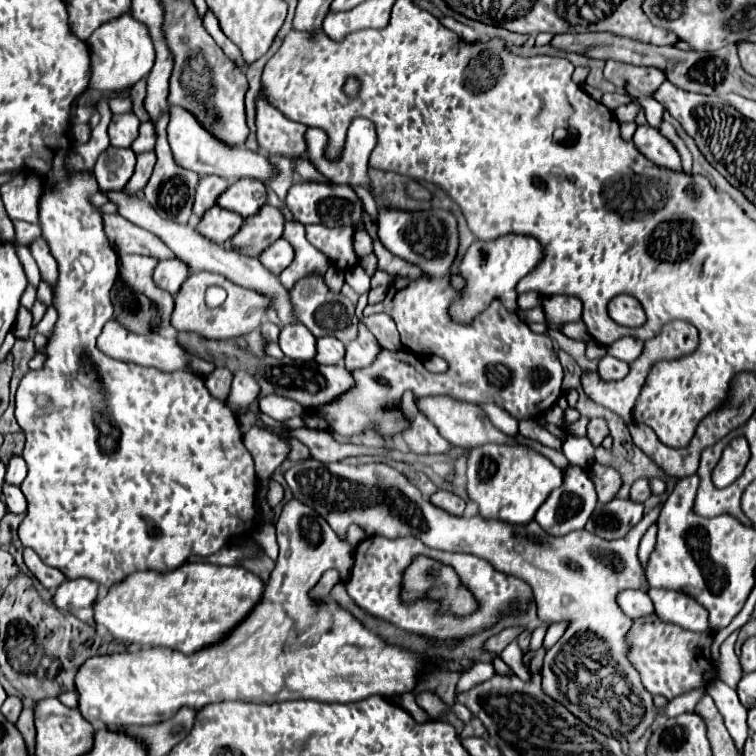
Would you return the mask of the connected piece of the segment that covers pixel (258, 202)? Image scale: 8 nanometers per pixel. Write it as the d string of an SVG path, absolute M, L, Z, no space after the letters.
M238 179L234 185L230 185L218 199L218 205L224 209L232 209L240 213L242 217L256 215L262 205L266 205L268 193L266 185L258 179Z

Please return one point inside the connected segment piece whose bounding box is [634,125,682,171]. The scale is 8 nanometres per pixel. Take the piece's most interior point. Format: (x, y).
(651, 142)

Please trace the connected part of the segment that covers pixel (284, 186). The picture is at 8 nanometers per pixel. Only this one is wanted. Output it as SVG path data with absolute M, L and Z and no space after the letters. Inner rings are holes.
M268 155L268 161L276 169L276 173L270 179L270 189L284 201L290 185L294 183L292 161L288 157L280 157L280 155Z

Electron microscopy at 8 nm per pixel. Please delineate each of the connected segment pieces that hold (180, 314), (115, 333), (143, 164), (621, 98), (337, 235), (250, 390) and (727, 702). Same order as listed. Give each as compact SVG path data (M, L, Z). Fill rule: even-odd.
M192 273L188 277L188 281L184 281L184 285L180 287L180 291L176 295L172 325L178 331L194 331L194 333L200 333L202 337L208 337L208 339L234 339L234 337L242 337L242 335L248 335L252 331L258 331L262 325L262 317L266 315L266 309L270 305L272 305L270 297L266 297L258 291L240 287L240 285L228 281L226 277L220 277L216 273ZM210 285L218 285L218 287L226 289L226 293L228 293L226 301L216 309L208 307L204 301L206 289Z
M110 319L108 325L104 325L100 337L98 337L98 347L102 353L106 353L112 359L120 361L130 361L136 365L150 365L160 371L176 371L176 369L186 369L186 355L180 345L176 345L174 337L162 337L162 335L136 335L128 331L124 325L120 325L116 319ZM148 361L168 361L168 363L148 363Z
M154 151L140 153L140 155L138 155L138 163L136 163L136 171L134 171L132 179L128 181L128 185L126 185L124 189L126 189L128 193L136 193L136 191L144 189L144 185L148 183L150 175L152 175L154 163L156 163L156 153L154 153Z
M606 93L604 97L602 97L602 103L608 107L608 109L616 109L616 107L620 107L620 105L624 105L624 103L632 103L634 99L630 97L630 95L624 95L624 93Z
M308 225L306 227L306 239L322 251L328 259L334 261L334 265L340 265L340 269L348 269L350 263L356 257L354 253L354 231L350 227L340 229L328 229L324 225Z
M236 373L234 381L232 381L232 389L230 395L226 399L226 405L232 409L232 413L236 415L240 409L246 409L260 393L260 387L256 385L252 375L246 373Z
M720 679L712 681L706 689L710 693L710 697L714 699L718 711L722 713L726 727L734 739L734 745L738 751L742 751L744 741L748 737L748 725L746 725L746 707L740 703L736 691L732 687L728 687L726 683L722 683Z

